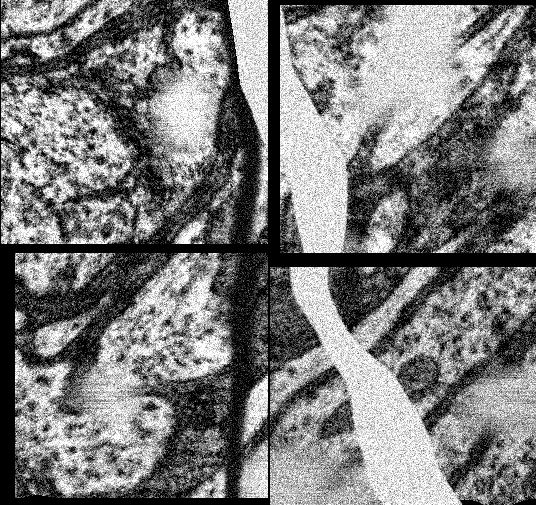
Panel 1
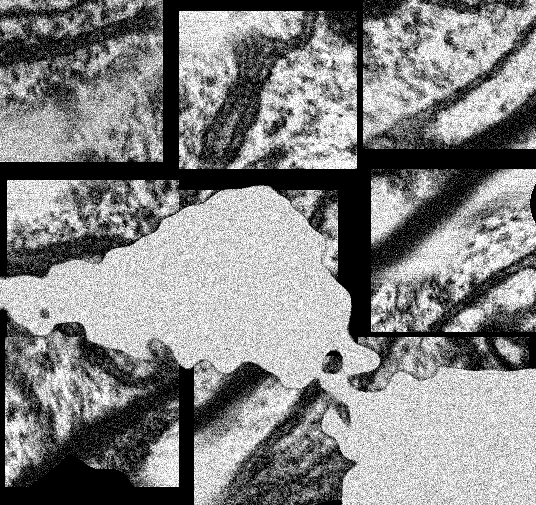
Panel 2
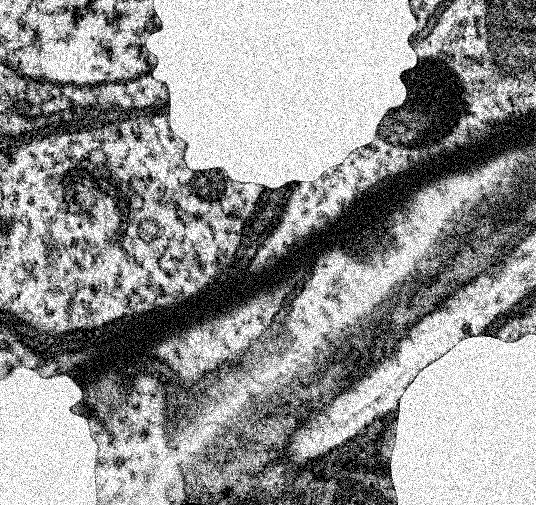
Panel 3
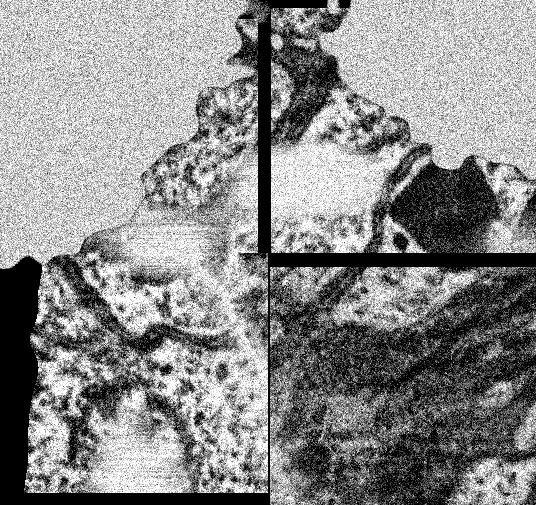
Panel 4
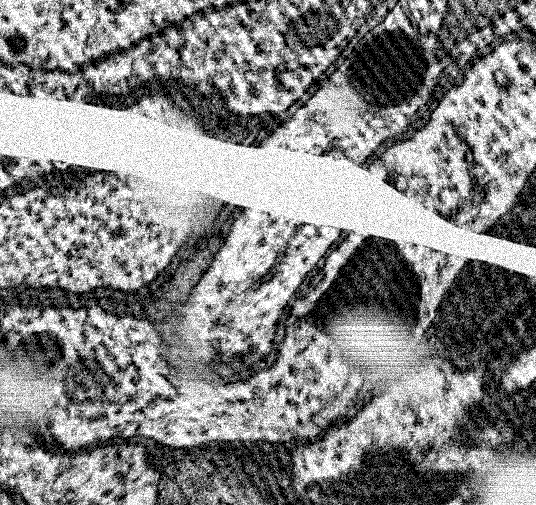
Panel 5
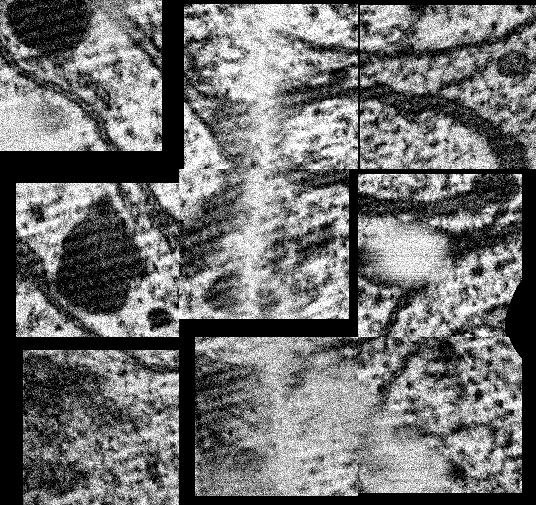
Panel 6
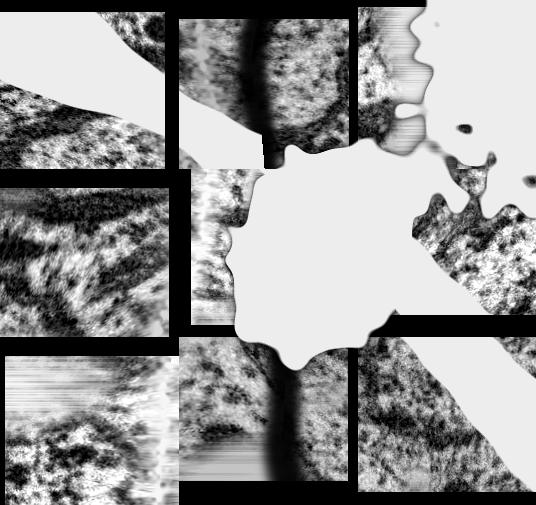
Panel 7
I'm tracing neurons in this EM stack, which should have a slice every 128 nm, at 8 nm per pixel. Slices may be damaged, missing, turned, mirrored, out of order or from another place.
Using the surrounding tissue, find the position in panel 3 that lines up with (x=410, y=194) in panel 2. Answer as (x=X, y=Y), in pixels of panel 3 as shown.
(x=377, y=228)

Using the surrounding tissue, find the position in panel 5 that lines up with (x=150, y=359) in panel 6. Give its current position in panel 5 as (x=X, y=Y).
(x=323, y=434)

